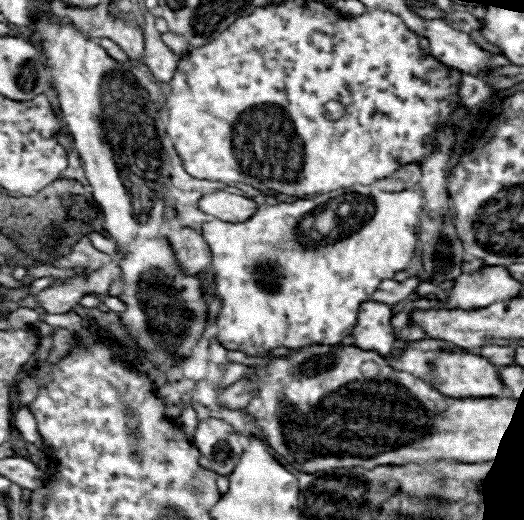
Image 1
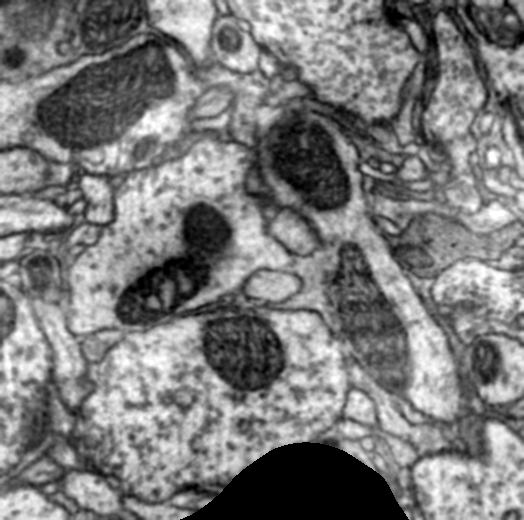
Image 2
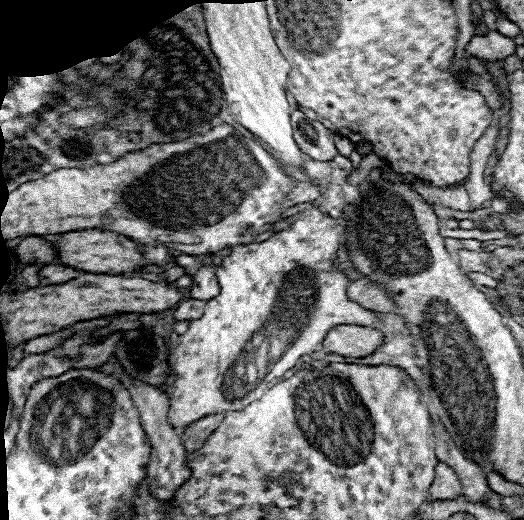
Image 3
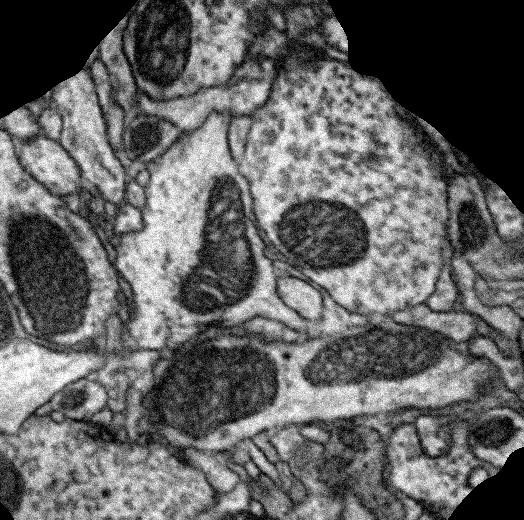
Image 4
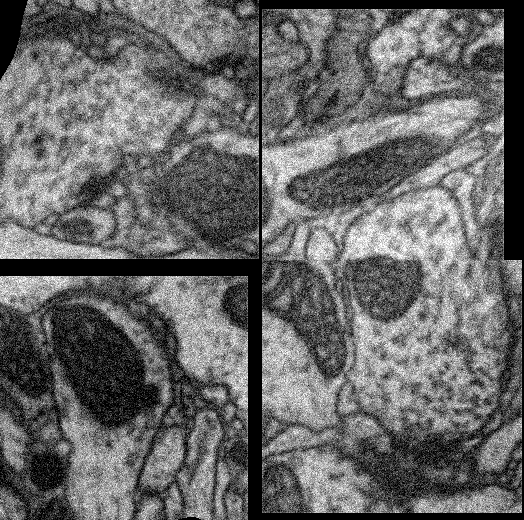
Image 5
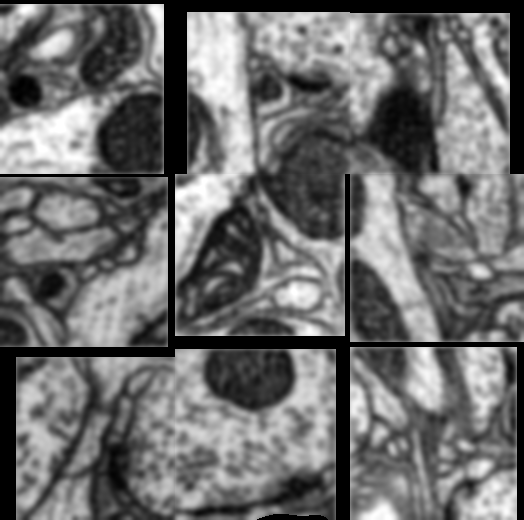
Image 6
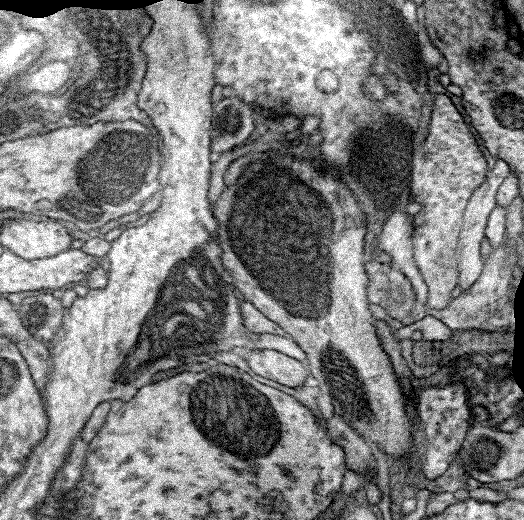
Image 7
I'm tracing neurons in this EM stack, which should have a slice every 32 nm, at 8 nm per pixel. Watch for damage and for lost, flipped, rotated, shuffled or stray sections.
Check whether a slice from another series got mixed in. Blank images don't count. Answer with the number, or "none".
none

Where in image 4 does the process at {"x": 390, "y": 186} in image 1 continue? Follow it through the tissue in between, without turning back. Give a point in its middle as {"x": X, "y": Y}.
{"x": 238, "y": 130}

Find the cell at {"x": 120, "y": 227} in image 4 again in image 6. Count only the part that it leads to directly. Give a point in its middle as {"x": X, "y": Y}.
{"x": 128, "y": 252}

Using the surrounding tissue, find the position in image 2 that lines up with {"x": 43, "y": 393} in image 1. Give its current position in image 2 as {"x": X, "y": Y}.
{"x": 410, "y": 73}

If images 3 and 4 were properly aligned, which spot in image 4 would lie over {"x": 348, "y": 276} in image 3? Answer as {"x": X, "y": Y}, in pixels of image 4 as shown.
{"x": 236, "y": 329}

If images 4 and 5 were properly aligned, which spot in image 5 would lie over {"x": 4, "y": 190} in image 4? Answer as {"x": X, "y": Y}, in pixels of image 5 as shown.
{"x": 112, "y": 466}

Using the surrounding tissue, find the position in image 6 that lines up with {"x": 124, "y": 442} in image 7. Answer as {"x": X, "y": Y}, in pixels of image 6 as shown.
{"x": 166, "y": 401}

